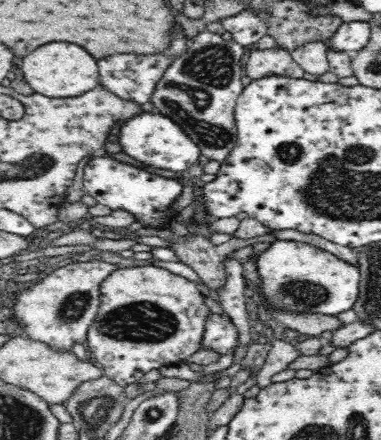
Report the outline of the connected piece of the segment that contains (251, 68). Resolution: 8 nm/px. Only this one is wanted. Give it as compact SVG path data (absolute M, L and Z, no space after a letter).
M276 44L269 49L253 49L246 61L246 73L252 79L268 74L282 74L291 78L302 78L304 70L291 56L291 51Z

